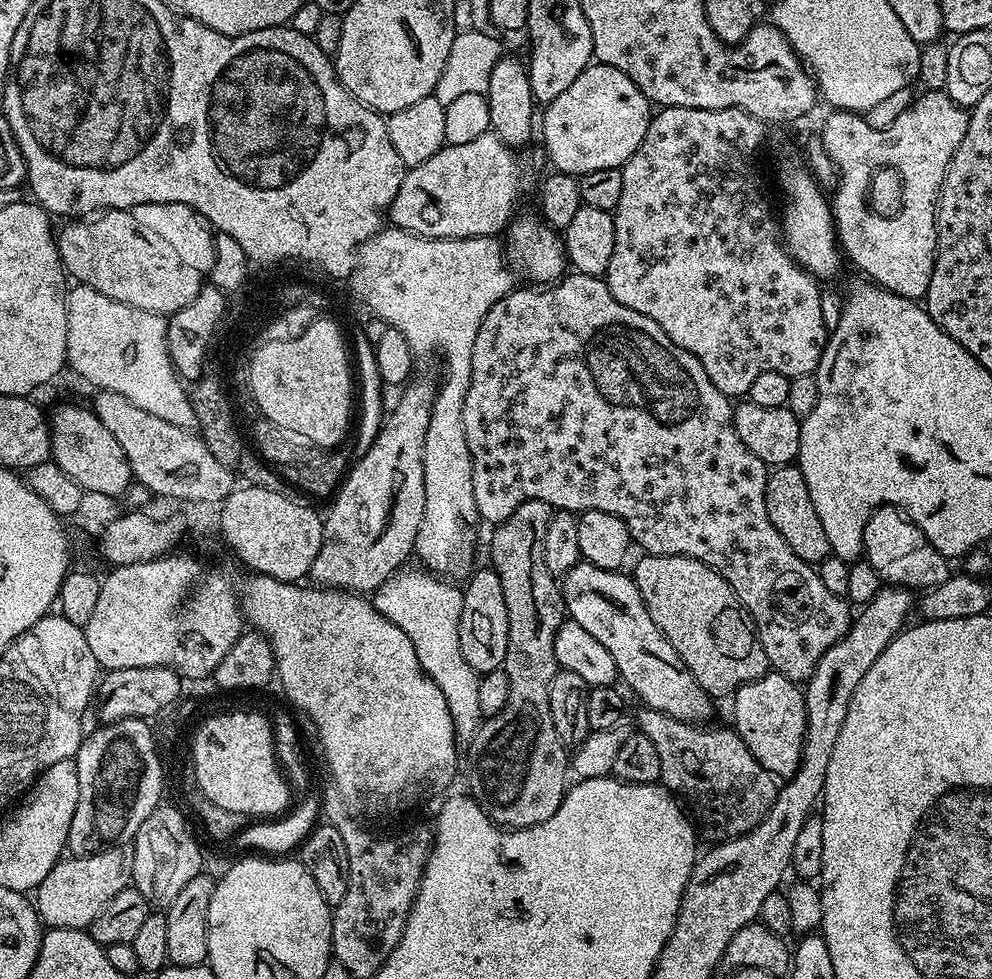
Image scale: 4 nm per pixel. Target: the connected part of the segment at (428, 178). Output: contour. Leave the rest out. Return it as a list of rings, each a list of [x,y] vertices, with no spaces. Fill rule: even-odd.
[[[491,130],[481,132],[474,142],[445,143],[434,158],[426,158],[426,162],[405,171],[402,186],[390,209],[391,223],[416,236],[439,240],[465,240],[468,236],[499,237],[517,215],[516,203],[520,195],[532,184],[532,176],[527,172],[528,164],[520,160],[520,155],[517,149],[506,147]]]

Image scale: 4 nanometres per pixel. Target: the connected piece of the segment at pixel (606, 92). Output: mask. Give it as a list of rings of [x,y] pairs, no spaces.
[[[593,62],[574,78],[569,88],[546,105],[538,132],[544,135],[544,152],[553,164],[551,167],[579,178],[590,174],[590,170],[623,168],[634,150],[642,146],[653,115],[654,108],[646,94],[622,70]]]

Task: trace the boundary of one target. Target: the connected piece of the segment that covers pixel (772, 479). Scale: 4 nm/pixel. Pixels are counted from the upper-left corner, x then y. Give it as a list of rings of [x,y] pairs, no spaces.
[[[795,463],[773,467],[766,482],[766,514],[770,514],[770,522],[774,522],[774,530],[786,538],[786,546],[798,554],[798,558],[807,564],[819,566],[826,557],[832,555],[830,538],[826,538],[826,530],[818,518],[818,510],[814,510],[814,502],[810,502],[810,490],[806,490],[806,478],[802,478],[802,470]]]

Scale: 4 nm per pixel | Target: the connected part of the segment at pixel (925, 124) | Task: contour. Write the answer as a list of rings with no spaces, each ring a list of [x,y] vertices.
[[[943,90],[925,91],[923,95],[917,95],[910,107],[902,110],[902,114],[898,114],[898,118],[894,118],[894,122],[890,122],[890,126],[885,128],[870,126],[863,115],[855,112],[832,110],[829,111],[829,116],[824,120],[824,129],[818,132],[818,138],[824,143],[826,154],[836,167],[838,177],[838,183],[835,185],[835,188],[837,187],[836,197],[833,195],[830,203],[832,205],[832,218],[836,221],[836,239],[841,253],[846,257],[847,263],[849,260],[864,275],[861,277],[867,278],[871,283],[898,294],[902,298],[915,301],[927,296],[930,278],[934,274],[934,262],[936,261],[936,203],[940,197],[940,187],[946,178],[948,163],[952,161],[952,155],[958,150],[958,146],[966,134],[969,117],[966,109],[953,102],[948,97],[948,93]]]

